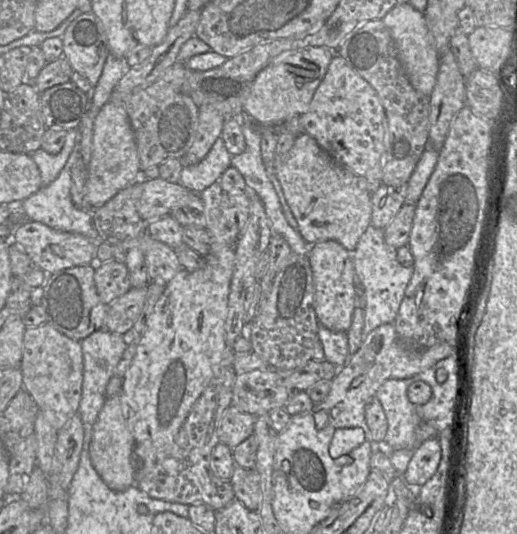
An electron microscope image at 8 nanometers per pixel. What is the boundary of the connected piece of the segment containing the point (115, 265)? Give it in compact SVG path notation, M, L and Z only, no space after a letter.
M115 260L96 263L94 282L100 300L106 305L132 288L126 264Z

